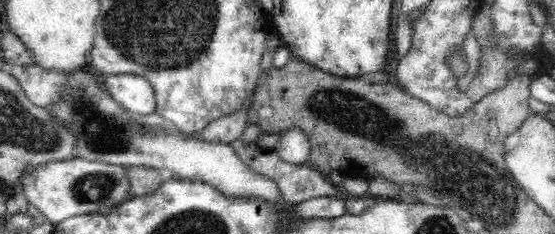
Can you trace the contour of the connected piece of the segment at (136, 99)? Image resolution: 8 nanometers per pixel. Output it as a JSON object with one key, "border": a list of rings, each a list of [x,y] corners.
{"border":[[[135,74],[105,75],[104,84],[112,99],[128,113],[149,115],[155,113],[156,98],[152,85],[143,76]]]}

